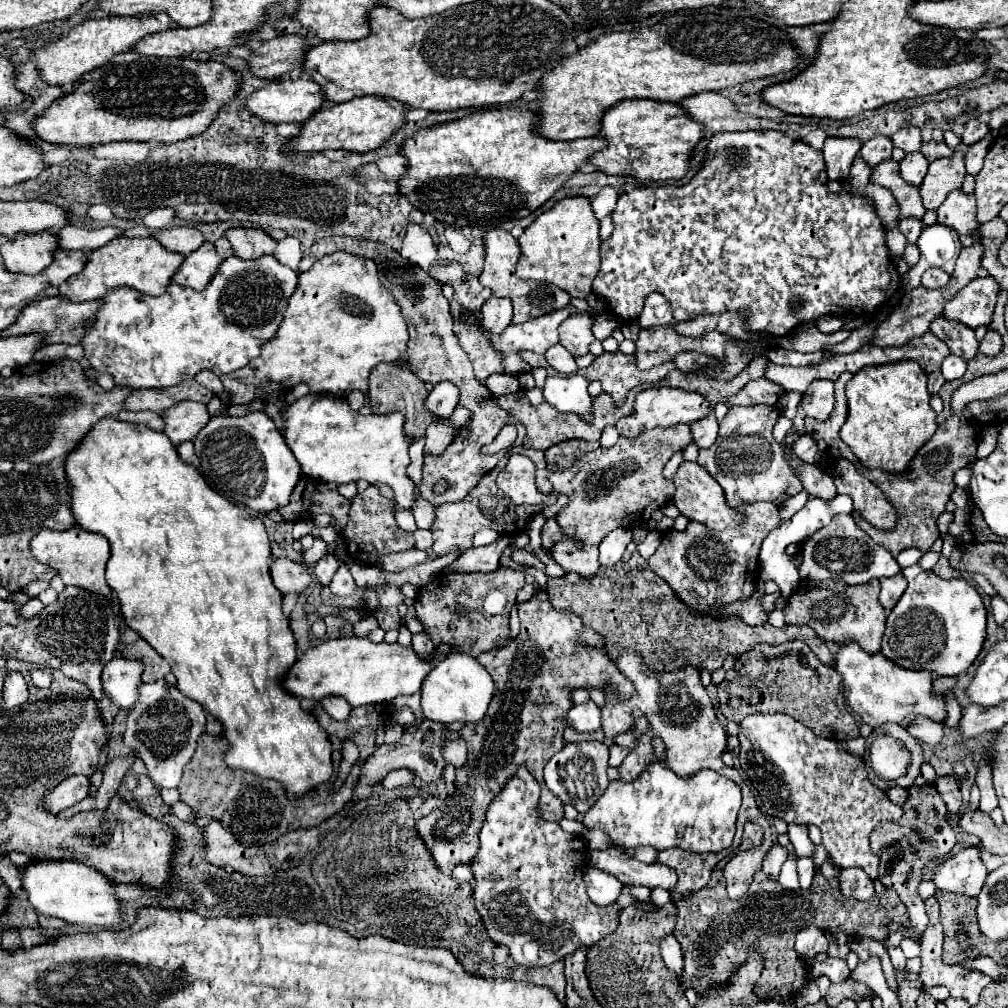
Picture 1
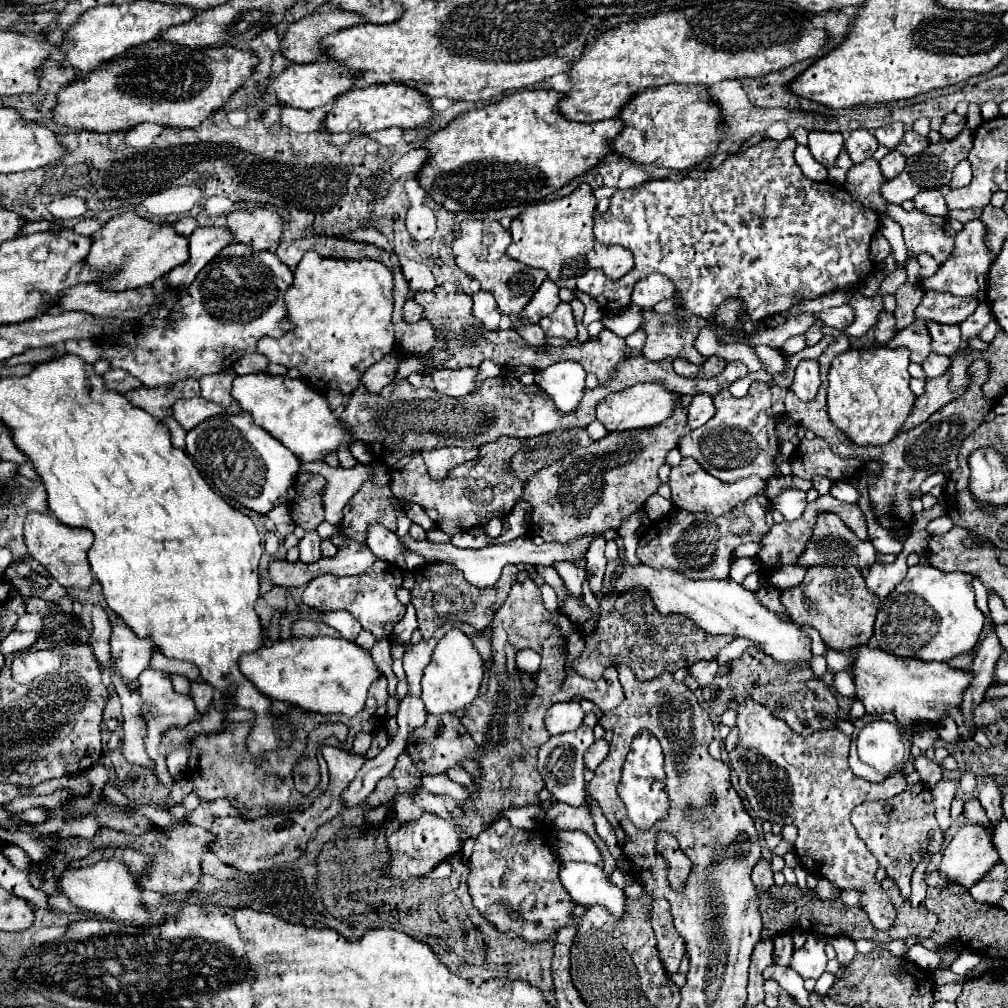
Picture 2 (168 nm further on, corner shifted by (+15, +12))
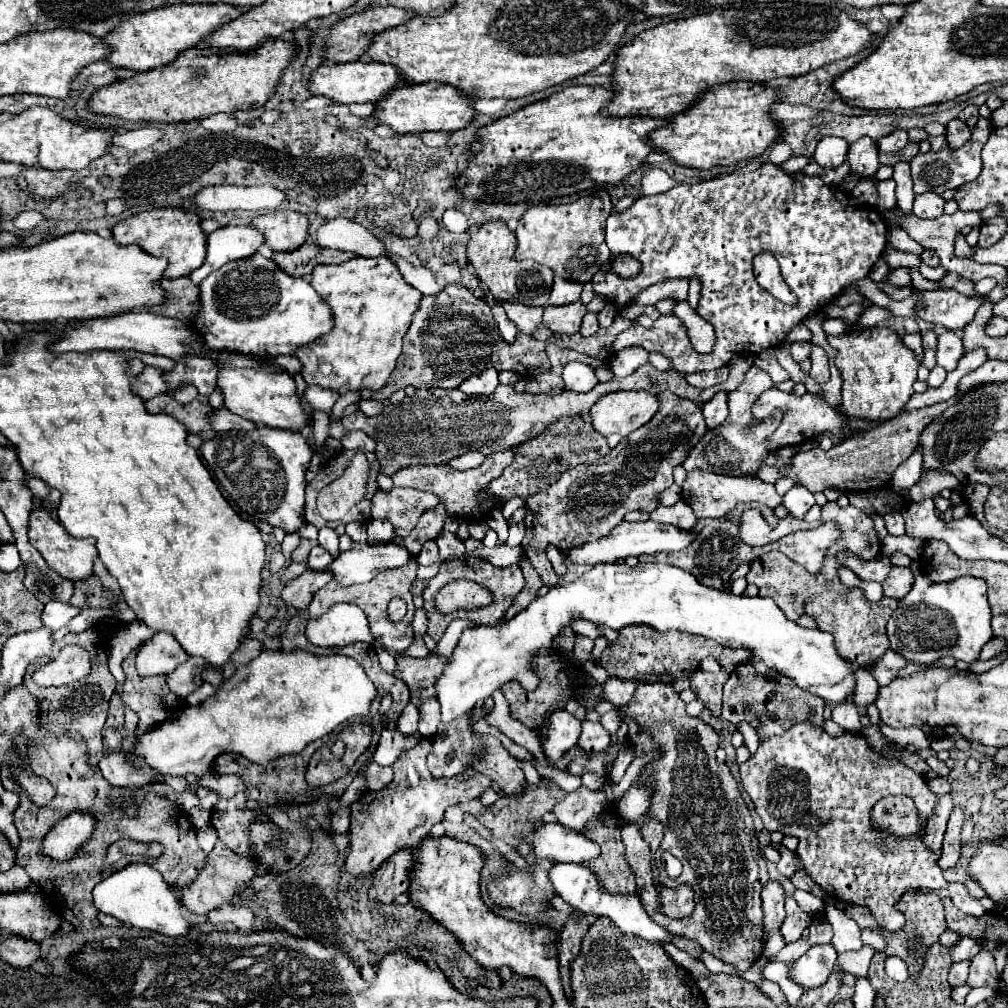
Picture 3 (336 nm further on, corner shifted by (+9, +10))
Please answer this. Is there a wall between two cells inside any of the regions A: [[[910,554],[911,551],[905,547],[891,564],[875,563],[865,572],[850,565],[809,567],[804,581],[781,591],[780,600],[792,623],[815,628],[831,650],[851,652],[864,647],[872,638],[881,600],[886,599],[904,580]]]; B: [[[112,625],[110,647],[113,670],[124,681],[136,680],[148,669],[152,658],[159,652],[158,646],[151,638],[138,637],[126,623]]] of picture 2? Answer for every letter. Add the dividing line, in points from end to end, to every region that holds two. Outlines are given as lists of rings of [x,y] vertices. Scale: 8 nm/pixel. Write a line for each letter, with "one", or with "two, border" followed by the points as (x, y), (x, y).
A: two, border (864, 572), (865, 585), (881, 599)
B: one

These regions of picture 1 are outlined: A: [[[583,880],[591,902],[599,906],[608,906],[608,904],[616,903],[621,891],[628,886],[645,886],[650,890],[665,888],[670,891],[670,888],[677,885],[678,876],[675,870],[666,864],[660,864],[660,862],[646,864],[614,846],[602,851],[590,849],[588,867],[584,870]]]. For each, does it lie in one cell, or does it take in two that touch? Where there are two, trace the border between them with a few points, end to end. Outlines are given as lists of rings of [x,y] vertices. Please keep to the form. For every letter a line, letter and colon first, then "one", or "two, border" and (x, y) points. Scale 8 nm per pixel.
A: two, border (588, 865), (594, 865), (608, 871), (625, 887)

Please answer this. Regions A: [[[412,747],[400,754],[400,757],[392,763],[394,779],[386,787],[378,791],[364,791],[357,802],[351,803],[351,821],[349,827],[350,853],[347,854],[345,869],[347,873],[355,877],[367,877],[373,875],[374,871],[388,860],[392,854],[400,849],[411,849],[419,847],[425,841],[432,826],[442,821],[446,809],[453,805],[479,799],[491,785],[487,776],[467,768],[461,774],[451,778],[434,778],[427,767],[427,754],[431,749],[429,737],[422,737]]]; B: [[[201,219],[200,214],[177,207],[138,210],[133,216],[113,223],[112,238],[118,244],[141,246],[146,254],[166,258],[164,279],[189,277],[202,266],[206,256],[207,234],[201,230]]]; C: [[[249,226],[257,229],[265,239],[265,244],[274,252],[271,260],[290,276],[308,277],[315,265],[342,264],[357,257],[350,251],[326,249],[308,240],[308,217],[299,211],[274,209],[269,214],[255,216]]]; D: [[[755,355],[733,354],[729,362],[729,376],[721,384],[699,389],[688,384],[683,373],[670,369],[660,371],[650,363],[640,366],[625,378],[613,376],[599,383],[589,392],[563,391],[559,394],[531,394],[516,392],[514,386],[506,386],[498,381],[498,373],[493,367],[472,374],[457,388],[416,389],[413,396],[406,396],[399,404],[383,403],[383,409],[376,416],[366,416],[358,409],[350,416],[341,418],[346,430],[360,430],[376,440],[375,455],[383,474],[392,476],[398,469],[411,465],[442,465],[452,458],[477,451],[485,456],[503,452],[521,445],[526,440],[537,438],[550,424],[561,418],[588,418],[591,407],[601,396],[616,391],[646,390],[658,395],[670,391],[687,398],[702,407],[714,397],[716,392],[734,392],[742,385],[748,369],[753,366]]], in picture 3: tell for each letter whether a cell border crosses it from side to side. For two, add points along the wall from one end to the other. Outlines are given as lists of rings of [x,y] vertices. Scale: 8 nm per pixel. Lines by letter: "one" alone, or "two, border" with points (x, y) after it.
A: one
B: one
C: two, border (308, 241), (295, 249), (276, 251), (274, 253)
D: two, border (499, 383), (491, 393), (484, 396), (482, 394), (471, 395), (456, 389)

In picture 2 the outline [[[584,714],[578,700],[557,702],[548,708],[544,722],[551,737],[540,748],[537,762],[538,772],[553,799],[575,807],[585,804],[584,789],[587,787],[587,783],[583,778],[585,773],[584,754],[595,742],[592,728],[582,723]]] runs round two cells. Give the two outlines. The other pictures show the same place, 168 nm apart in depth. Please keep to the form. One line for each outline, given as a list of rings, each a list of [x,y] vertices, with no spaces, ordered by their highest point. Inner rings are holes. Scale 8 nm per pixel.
[[[578,700],[557,702],[546,711],[545,728],[551,737],[572,732],[583,724],[584,714]]]
[[[581,724],[577,730],[566,732],[559,736],[552,736],[545,742],[539,750],[537,768],[545,784],[555,801],[565,802],[569,806],[582,806],[585,804],[585,787],[583,774],[584,754],[595,742],[594,732],[590,726]]]

